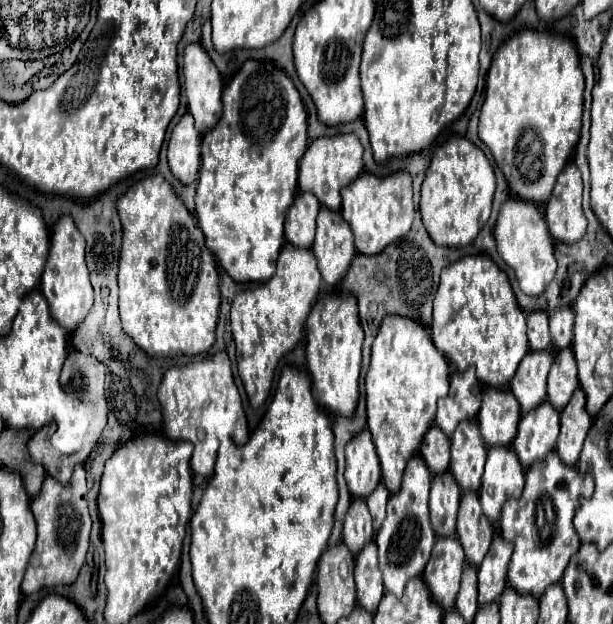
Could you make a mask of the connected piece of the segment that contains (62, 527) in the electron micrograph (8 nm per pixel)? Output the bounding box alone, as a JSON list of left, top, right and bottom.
[21,465,91,595]

